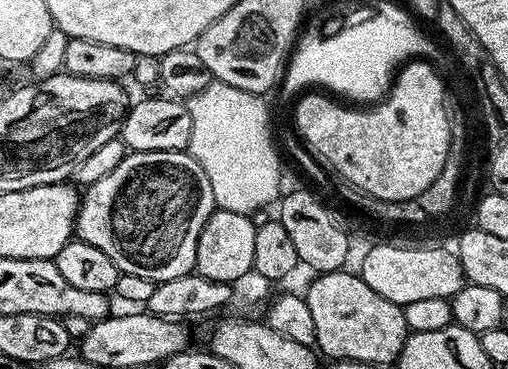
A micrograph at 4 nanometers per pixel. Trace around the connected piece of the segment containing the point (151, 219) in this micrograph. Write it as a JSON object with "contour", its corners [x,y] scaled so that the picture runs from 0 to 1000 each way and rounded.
{"contour":[[[370,409],[254,412],[242,428],[242,439],[234,439],[234,450],[226,450],[226,461],[219,461],[219,472],[211,472],[211,482],[195,482],[195,493],[173,501],[165,512],[152,575],[148,640],[150,648],[171,656],[193,678],[203,678],[203,688],[211,688],[211,699],[219,699],[219,710],[226,710],[232,740],[274,743],[274,753],[289,753],[303,770],[319,770],[337,753],[352,753],[360,743],[382,734],[384,678],[392,667],[392,634],[419,572],[423,572],[423,556],[415,526],[415,493],[407,482],[407,472],[400,472],[400,450],[392,450],[392,439],[384,439],[384,428],[372,420]]]}

